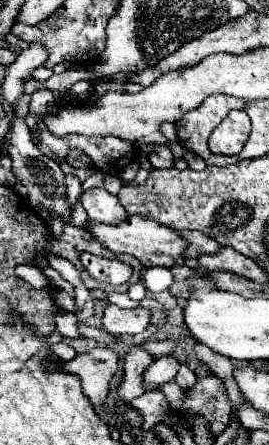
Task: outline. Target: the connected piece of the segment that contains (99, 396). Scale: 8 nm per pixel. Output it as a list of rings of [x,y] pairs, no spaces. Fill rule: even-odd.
[[[94,348],[74,360],[62,360],[62,370],[76,374],[84,382],[84,394],[94,406],[102,406],[110,380],[118,370],[120,356],[112,348]]]

